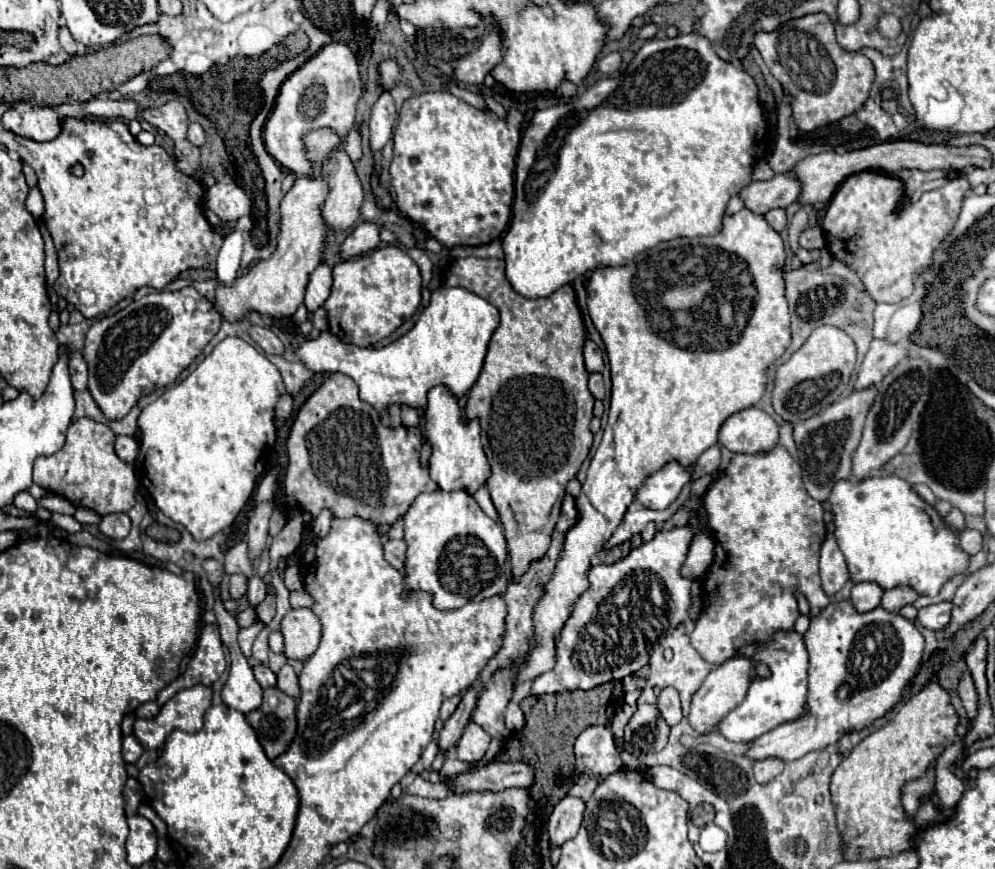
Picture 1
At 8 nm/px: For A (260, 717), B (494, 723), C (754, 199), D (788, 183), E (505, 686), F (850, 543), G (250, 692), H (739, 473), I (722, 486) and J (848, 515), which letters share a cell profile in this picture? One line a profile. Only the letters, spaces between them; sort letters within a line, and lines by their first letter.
A
B E
C D
F J
G
H I

